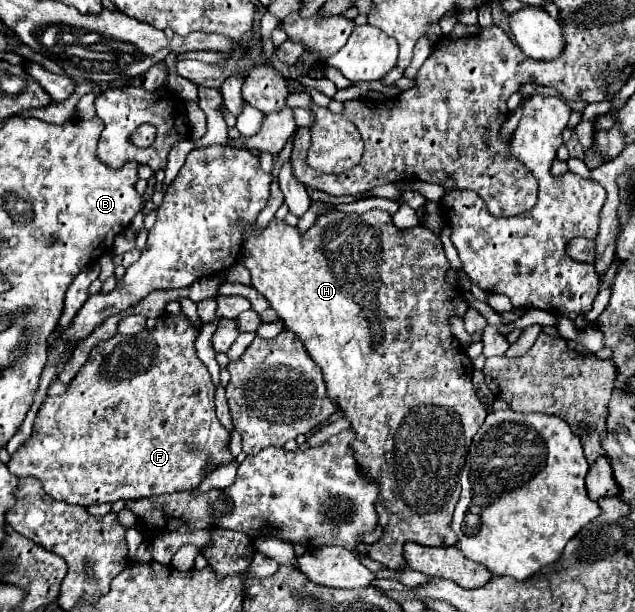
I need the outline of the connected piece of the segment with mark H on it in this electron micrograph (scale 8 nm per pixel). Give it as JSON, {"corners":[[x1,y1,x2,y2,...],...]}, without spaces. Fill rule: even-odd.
{"corners":[[373,209,363,215,333,211,333,213,317,217,315,225,303,235,295,227,289,227,277,219,273,219,269,223,269,227,263,229,263,233,257,233,255,225,247,227,245,231,247,233,243,239,241,261,251,271,251,279,253,279,251,285,269,301,269,305,277,311,279,319,285,323,285,329,293,331,295,339,299,339,303,343,309,357,321,367,331,401,337,405,337,409,349,421,349,429,355,433,355,441,351,441,351,451,355,453,355,461,357,461,361,473,379,485,379,501,375,501,375,511,379,517,379,525,383,527,383,535,379,541,375,541,373,545,367,547,369,559,381,563,389,571,403,571,403,569,407,569,407,563,403,557,403,545,409,541,419,543,419,545,427,545,427,547,453,547,453,545,457,545,457,537,451,531,451,515,453,515,455,503,459,499,459,471,463,469,463,461,465,461,467,449,471,445,471,439,477,433,479,425,485,421,487,411,481,405,481,401,473,389,473,383,471,383,471,375,473,375,471,359,465,355,465,351,461,347,451,345,455,341,455,337,449,329,449,319,455,315,463,317,467,313,469,305,467,305,461,289,447,283,447,271,451,267,449,267,449,261,443,253,443,245,439,245,441,243,439,237,423,225,401,231,393,225,391,215,381,209]]}

